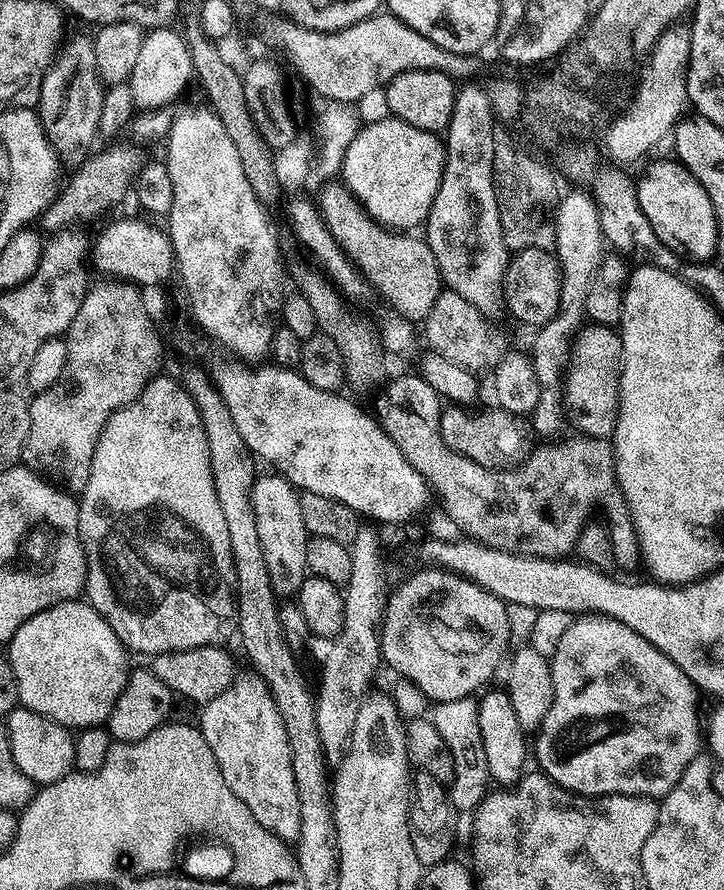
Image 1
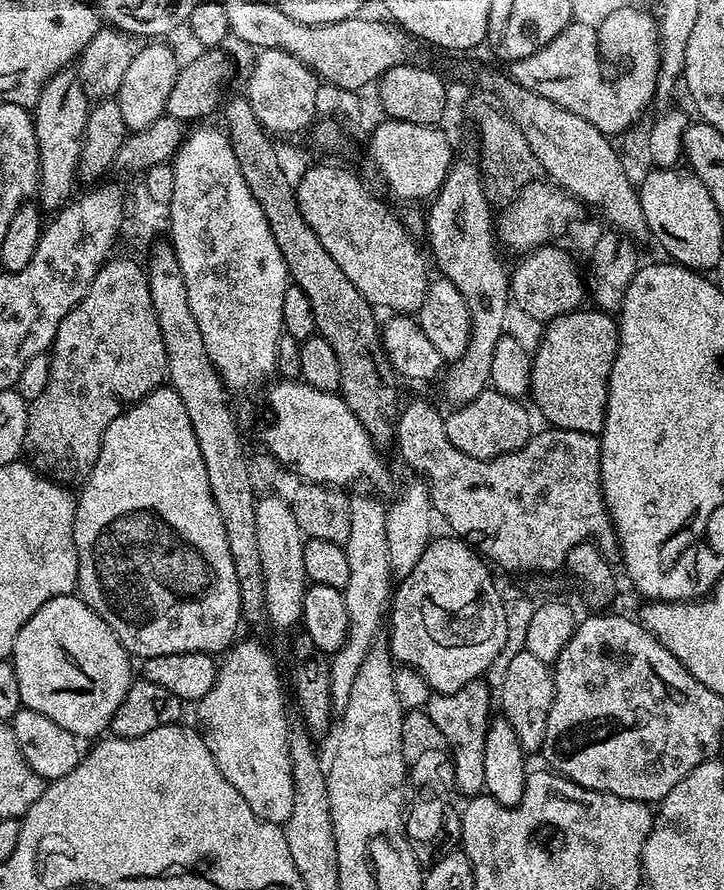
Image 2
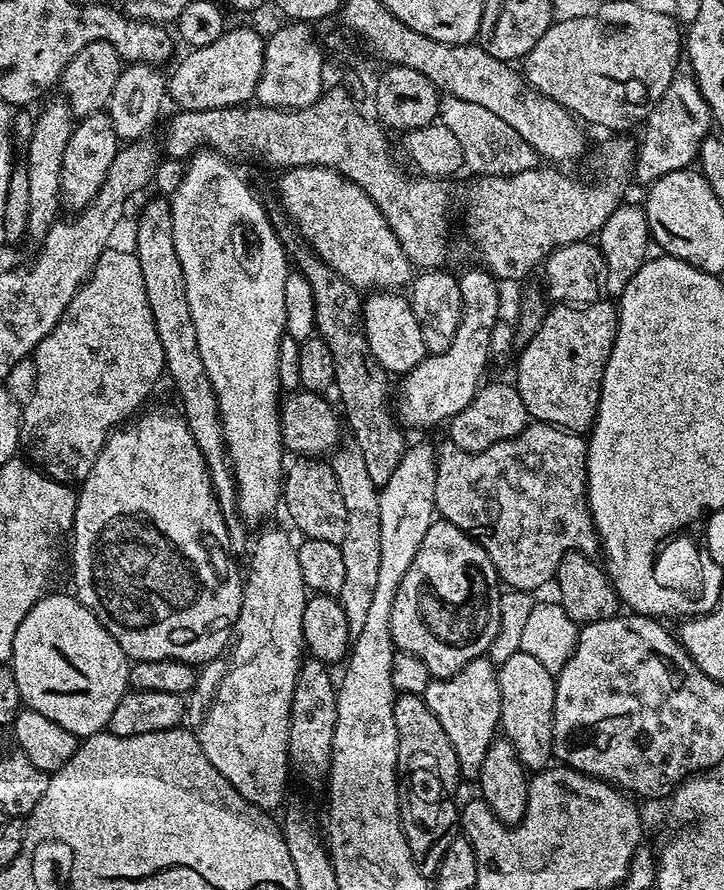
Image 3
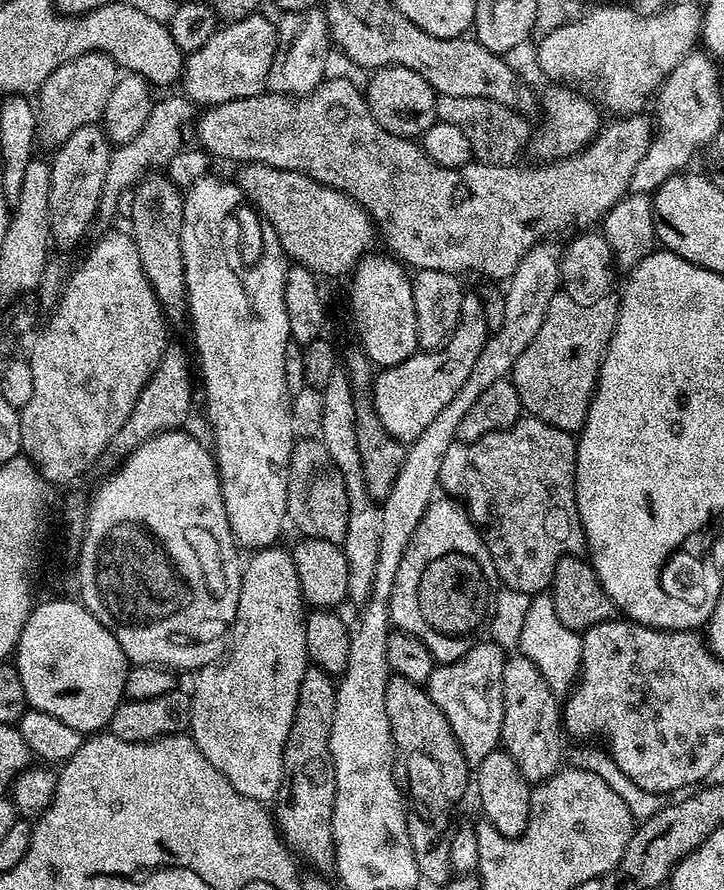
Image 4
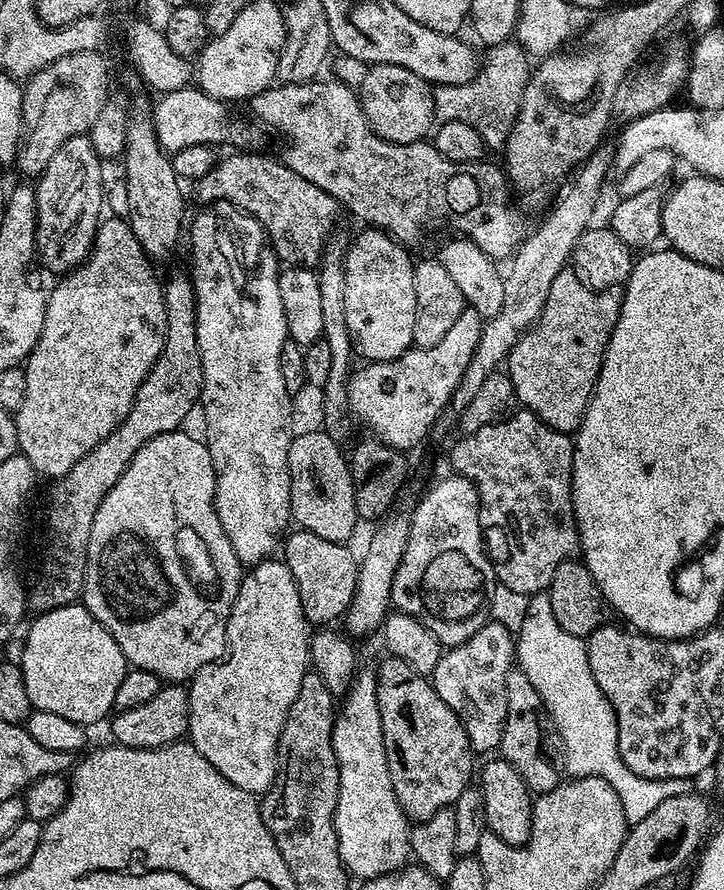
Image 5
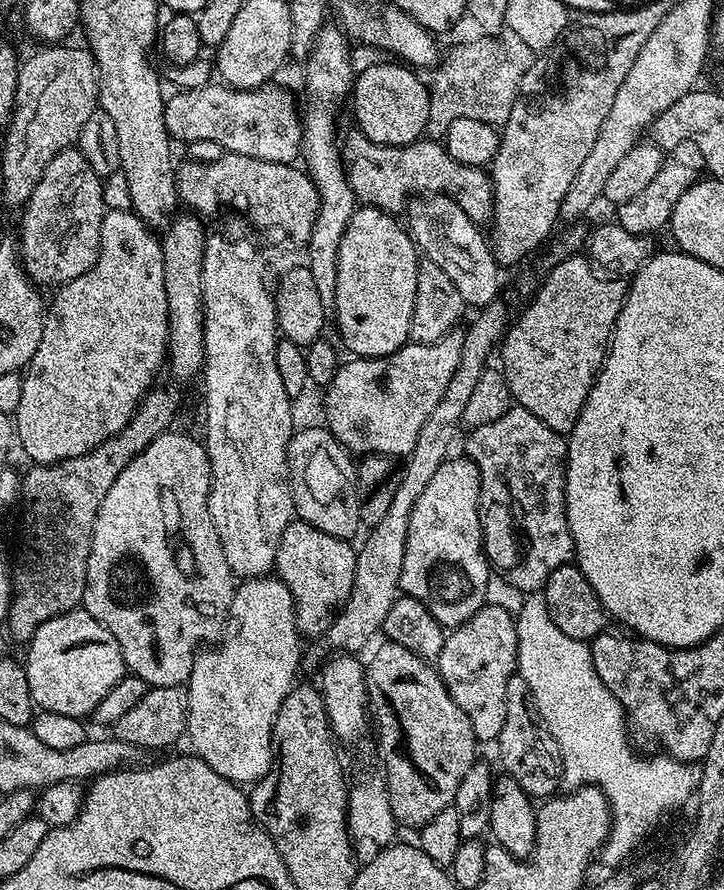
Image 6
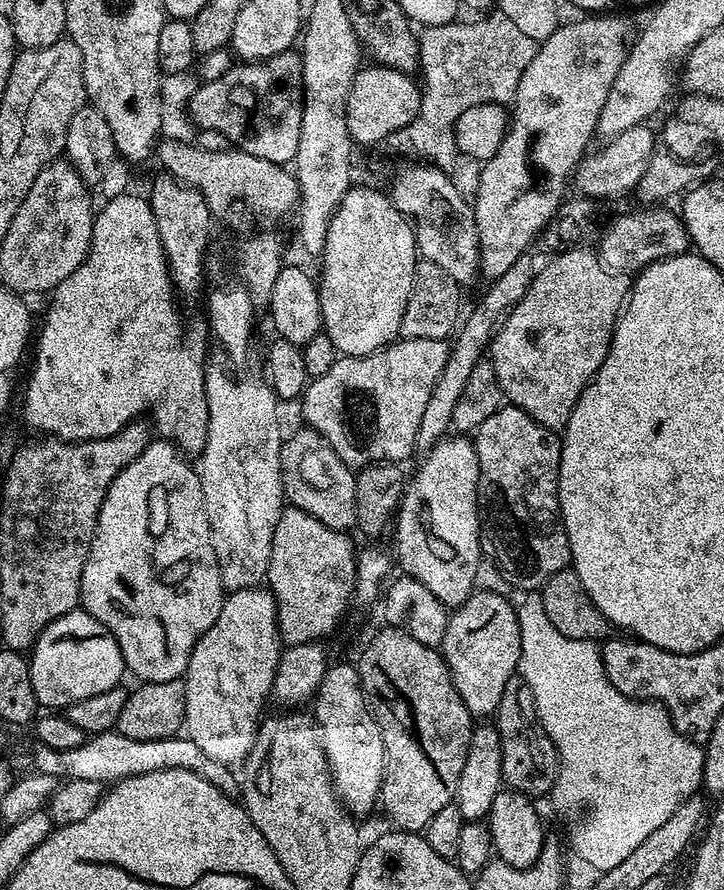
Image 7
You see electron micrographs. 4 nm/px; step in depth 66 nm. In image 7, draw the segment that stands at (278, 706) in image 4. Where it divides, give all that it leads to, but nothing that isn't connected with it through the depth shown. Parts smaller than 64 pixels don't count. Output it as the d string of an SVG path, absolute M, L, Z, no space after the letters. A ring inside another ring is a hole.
M267 587L243 588L237 592L228 592L224 605L210 630L198 638L188 659L188 670L182 679L186 690L186 710L184 728L188 739L214 762L229 766L243 765L260 730L262 717L265 715L264 703L269 703L272 683L280 665L282 637L276 624L276 599Z

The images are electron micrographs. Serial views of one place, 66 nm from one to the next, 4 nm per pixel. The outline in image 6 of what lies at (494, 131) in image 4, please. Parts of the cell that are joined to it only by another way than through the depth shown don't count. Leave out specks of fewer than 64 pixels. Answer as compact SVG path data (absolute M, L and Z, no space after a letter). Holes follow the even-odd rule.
M507 30L501 31L499 34L488 34L480 39L484 40L472 40L469 44L454 49L449 56L447 53L431 69L432 80L427 81L430 118L426 132L429 137L443 137L444 133L448 131L450 122L454 122L454 118L474 118L478 122L486 122L493 126L502 126L506 122L506 118L510 118L510 110L516 101L522 78L526 74L526 70L530 70L532 65L534 51Z

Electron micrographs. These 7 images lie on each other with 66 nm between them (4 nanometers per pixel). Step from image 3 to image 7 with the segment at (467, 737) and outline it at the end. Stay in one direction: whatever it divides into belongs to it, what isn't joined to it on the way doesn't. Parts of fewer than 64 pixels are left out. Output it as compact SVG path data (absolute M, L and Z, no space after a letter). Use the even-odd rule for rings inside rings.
M476 590L448 618L442 655L454 686L473 718L495 717L498 702L502 702L502 690L520 667L522 638L516 610L510 601L508 596Z

